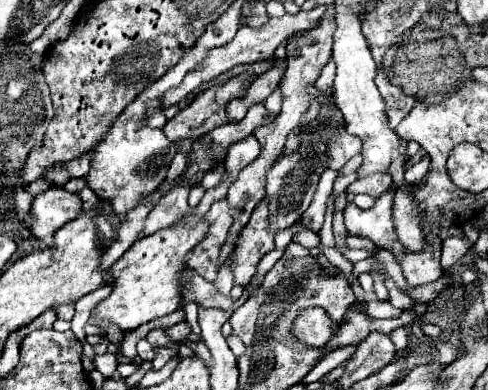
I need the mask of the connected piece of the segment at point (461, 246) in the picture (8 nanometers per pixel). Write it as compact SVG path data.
M448 237L442 245L442 269L458 265L458 261L468 253L468 243L460 237Z

